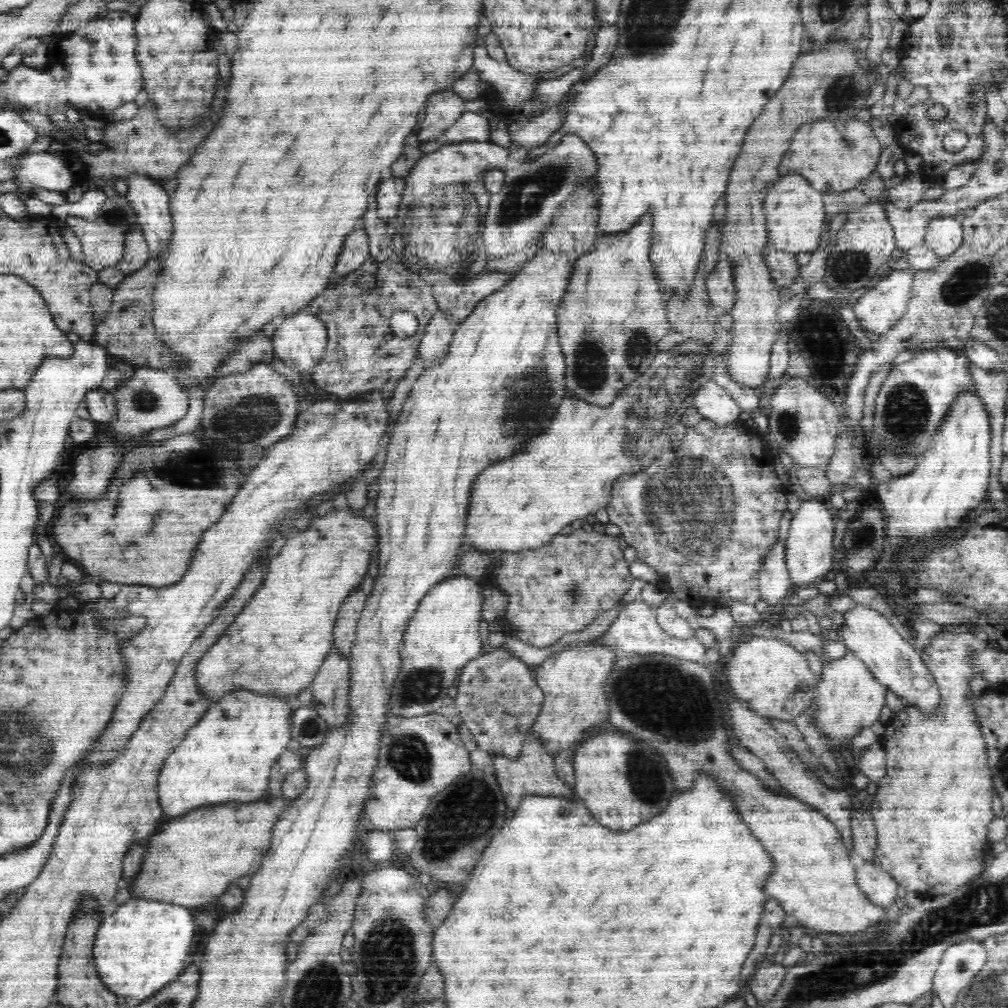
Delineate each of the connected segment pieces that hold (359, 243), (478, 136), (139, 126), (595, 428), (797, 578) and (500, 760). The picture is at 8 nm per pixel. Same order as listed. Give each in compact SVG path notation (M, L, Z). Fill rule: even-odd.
M358 227L356 232L346 236L344 248L338 256L334 266L334 276L349 274L358 270L360 266L368 259L369 244L368 235L364 229Z
M464 112L446 132L446 142L486 142L490 141L491 124L489 120L474 114Z
M148 100L139 106L138 114L131 120L113 122L103 128L104 143L101 144L102 150L99 153L93 154L88 151L84 154L84 151L77 147L77 142L68 136L68 133L67 135L58 133L58 128L54 126L49 116L26 112L19 113L19 116L38 133L48 135L58 142L64 142L67 148L75 152L77 158L82 160L88 168L87 181L88 178L96 179L97 184L105 184L105 186L113 186L116 179L126 182L130 173L144 174L161 185L164 181L175 180L178 169L190 160L190 156L196 152L196 146L200 144L200 140L206 138L210 134L210 130L214 128L212 122L208 118L204 118L192 130L170 134L160 124L156 105Z
M688 340L681 342L680 345L676 345L673 349L667 351L659 351L654 357L650 368L641 374L636 381L632 381L618 396L615 398L612 404L608 406L590 406L588 402L582 402L582 400L574 400L572 396L567 396L565 401L562 401L558 405L558 414L552 422L552 426L546 428L546 432L538 438L533 438L525 444L525 448L512 456L512 458L506 458L506 462L498 462L490 468L486 468L484 472L478 475L478 478L474 480L474 488L472 488L472 498L470 498L470 510L468 510L468 524L466 524L466 544L464 548L478 548L482 552L496 552L498 548L502 548L502 551L508 552L520 552L522 550L540 548L547 543L554 536L560 535L561 528L570 525L574 520L584 521L584 516L588 514L595 514L600 508L604 508L611 498L611 490L613 488L614 481L623 474L638 474L641 470L644 470L650 463L658 458L664 451L673 449L669 433L671 427L681 422L681 416L686 410L693 406L694 394L700 386L704 386L706 382L713 380L715 364L712 363L711 353L712 344L702 344L702 341Z
M811 498L801 502L793 513L790 531L786 544L786 563L792 584L795 588L813 586L820 582L828 572L835 567L834 532L835 524L830 513L830 505L824 499Z
M532 734L525 738L521 755L516 760L503 757L502 755L494 755L493 766L499 789L502 791L508 809L517 809L524 797L570 796L569 785L556 773L553 755Z

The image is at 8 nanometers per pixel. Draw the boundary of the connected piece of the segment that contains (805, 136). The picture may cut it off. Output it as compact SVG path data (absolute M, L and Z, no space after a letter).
M850 119L850 120L822 120L822 122L808 122L806 126L802 126L794 140L790 140L792 146L788 148L786 156L782 157L780 162L780 174L802 174L806 178L809 184L815 190L818 190L822 194L830 192L830 194L840 194L840 192L846 192L860 186L872 172L876 170L878 164L882 146L880 142L872 132L871 124L868 122L862 122L862 120Z

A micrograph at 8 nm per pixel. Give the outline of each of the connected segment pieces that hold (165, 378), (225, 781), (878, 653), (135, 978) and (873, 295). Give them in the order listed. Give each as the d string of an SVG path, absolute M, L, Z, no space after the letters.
M136 368L135 373L119 384L112 395L116 398L117 417L107 422L111 439L132 440L144 432L172 426L184 418L188 410L186 391L182 392L174 375L164 369Z
M232 690L218 702L210 705L206 714L183 735L182 744L174 748L159 774L158 800L166 820L178 819L198 806L214 806L226 802L254 802L262 798L268 788L270 768L286 750L288 740L293 738L290 725L293 724L292 708L282 698L266 698L271 694L256 694L252 690Z
M856 604L852 610L848 610L844 614L844 623L841 625L840 633L842 641L847 646L848 650L854 653L872 672L872 675L878 680L878 683L888 687L888 690L896 693L902 699L909 702L909 706L918 709L920 713L937 713L937 708L940 706L941 691L938 690L938 685L934 681L934 676L925 665L924 659L921 658L921 653L917 652L912 643L904 639L894 626L888 621L884 615L864 604Z
M132 897L127 903L114 906L100 922L94 958L96 968L110 992L117 996L148 998L172 982L194 942L194 923L189 908L158 902L157 899Z
M891 269L888 275L878 278L875 286L865 289L855 302L853 312L857 320L874 335L889 333L906 312L913 280L912 269Z

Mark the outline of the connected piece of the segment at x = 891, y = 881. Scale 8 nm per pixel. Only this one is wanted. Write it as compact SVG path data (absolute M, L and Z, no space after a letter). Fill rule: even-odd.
M865 862L859 868L855 868L855 871L858 888L870 902L893 910L896 897L902 895L898 881L873 862Z

